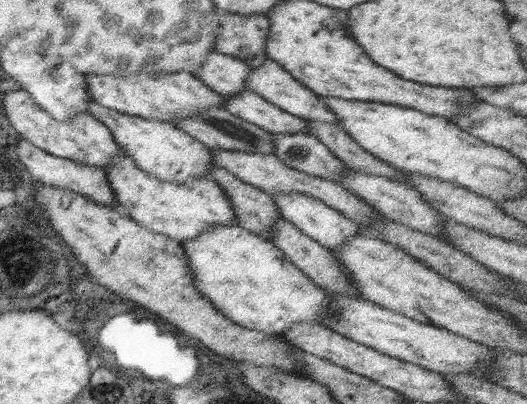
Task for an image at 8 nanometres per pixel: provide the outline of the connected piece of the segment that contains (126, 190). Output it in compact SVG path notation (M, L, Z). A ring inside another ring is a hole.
M115 158L103 167L120 211L142 227L180 242L197 239L211 227L236 223L231 202L223 188L211 178L189 178L186 182L166 182L139 169L131 158Z

